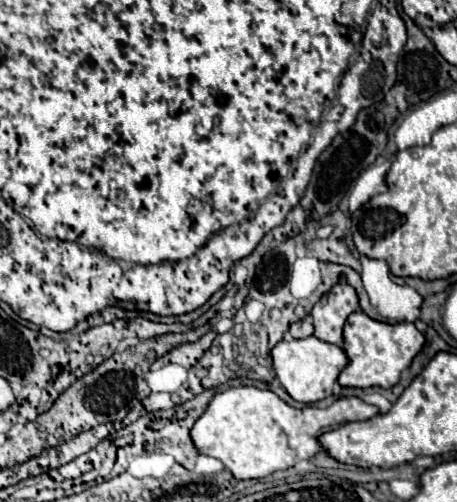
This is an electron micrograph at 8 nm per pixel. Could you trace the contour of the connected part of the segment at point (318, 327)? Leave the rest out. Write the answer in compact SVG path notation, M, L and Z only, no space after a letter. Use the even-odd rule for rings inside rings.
M348 283L334 285L312 309L314 335L326 343L342 347L342 329L350 313L358 311L358 295Z

